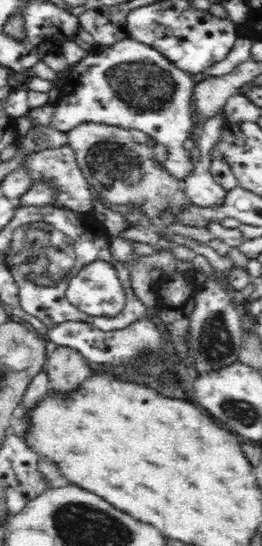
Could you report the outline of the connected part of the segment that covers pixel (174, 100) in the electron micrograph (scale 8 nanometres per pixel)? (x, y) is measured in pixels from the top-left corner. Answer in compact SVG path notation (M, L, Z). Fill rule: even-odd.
M130 35L110 43L99 44L88 51L78 63L70 66L69 77L61 87L61 93L54 103L48 102L40 107L31 108L26 115L36 127L52 127L58 131L69 132L83 123L106 125L120 129L143 131L156 143L167 147L167 159L164 162L166 170L170 170L176 179L184 178L192 169L193 161L188 160L189 152L184 149L184 141L192 132L192 117L194 107L194 93L196 83L192 73L180 69L172 63L163 53L150 44L140 43Z

